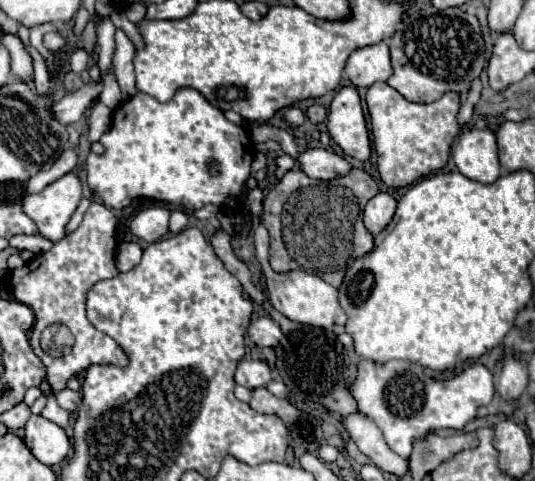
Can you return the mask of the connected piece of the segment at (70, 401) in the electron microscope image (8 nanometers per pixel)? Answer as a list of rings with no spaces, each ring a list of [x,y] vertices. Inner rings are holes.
[[[69,388],[57,392],[55,398],[57,398],[57,404],[59,404],[63,410],[67,410],[67,412],[75,412],[75,410],[77,410],[77,404],[81,402],[81,394],[79,394],[79,392],[73,392],[73,390],[69,390]]]

